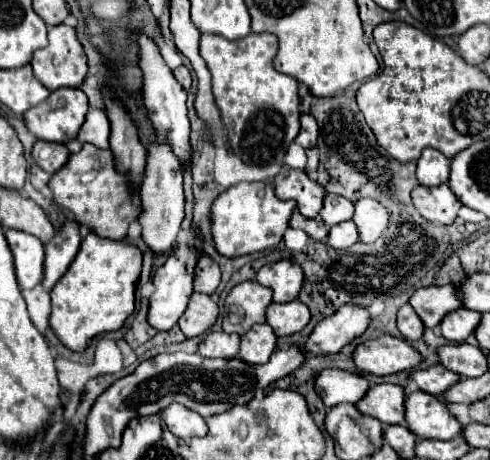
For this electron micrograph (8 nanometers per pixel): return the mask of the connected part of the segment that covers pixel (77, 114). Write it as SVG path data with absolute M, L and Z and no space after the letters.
M59 88L39 106L23 114L27 128L41 140L67 144L77 138L89 110L87 96L79 88Z

